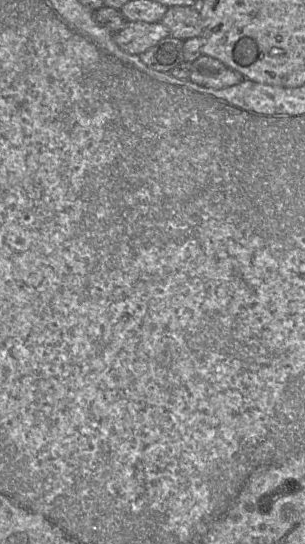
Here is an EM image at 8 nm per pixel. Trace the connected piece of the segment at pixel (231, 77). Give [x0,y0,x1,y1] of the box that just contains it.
[190,55,244,89]

